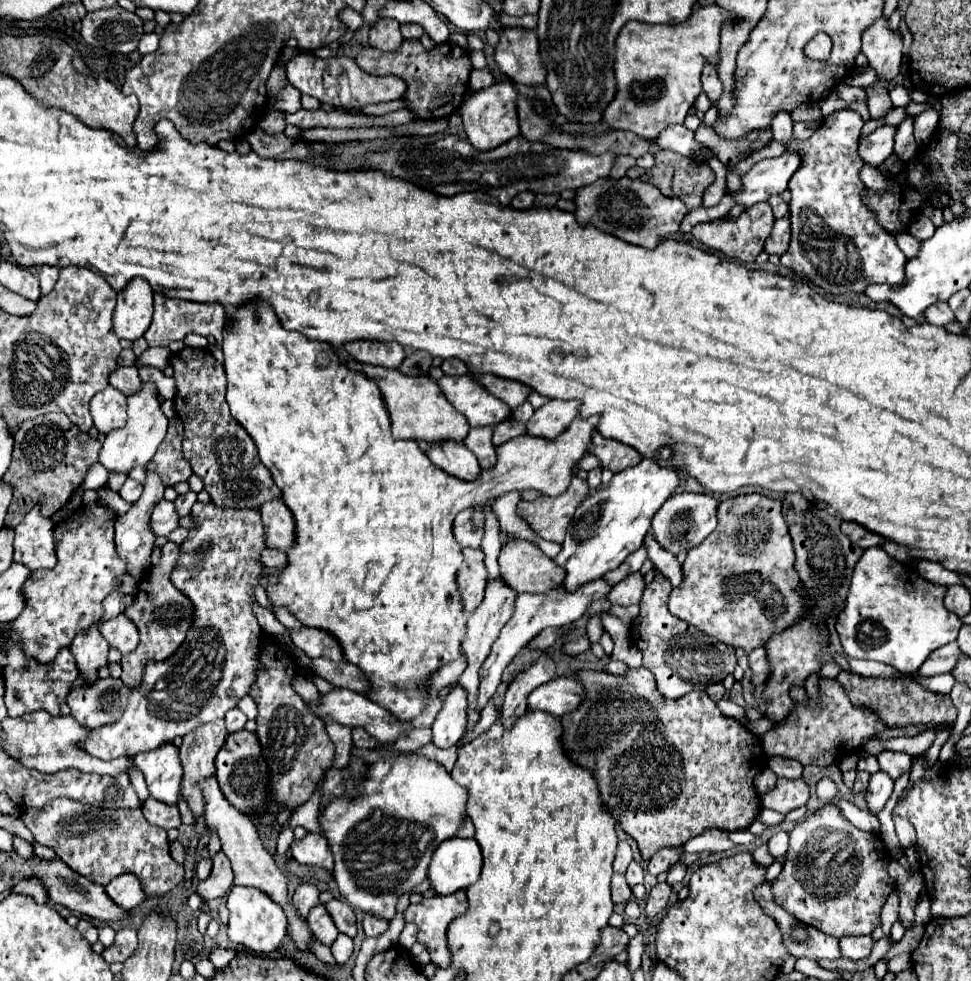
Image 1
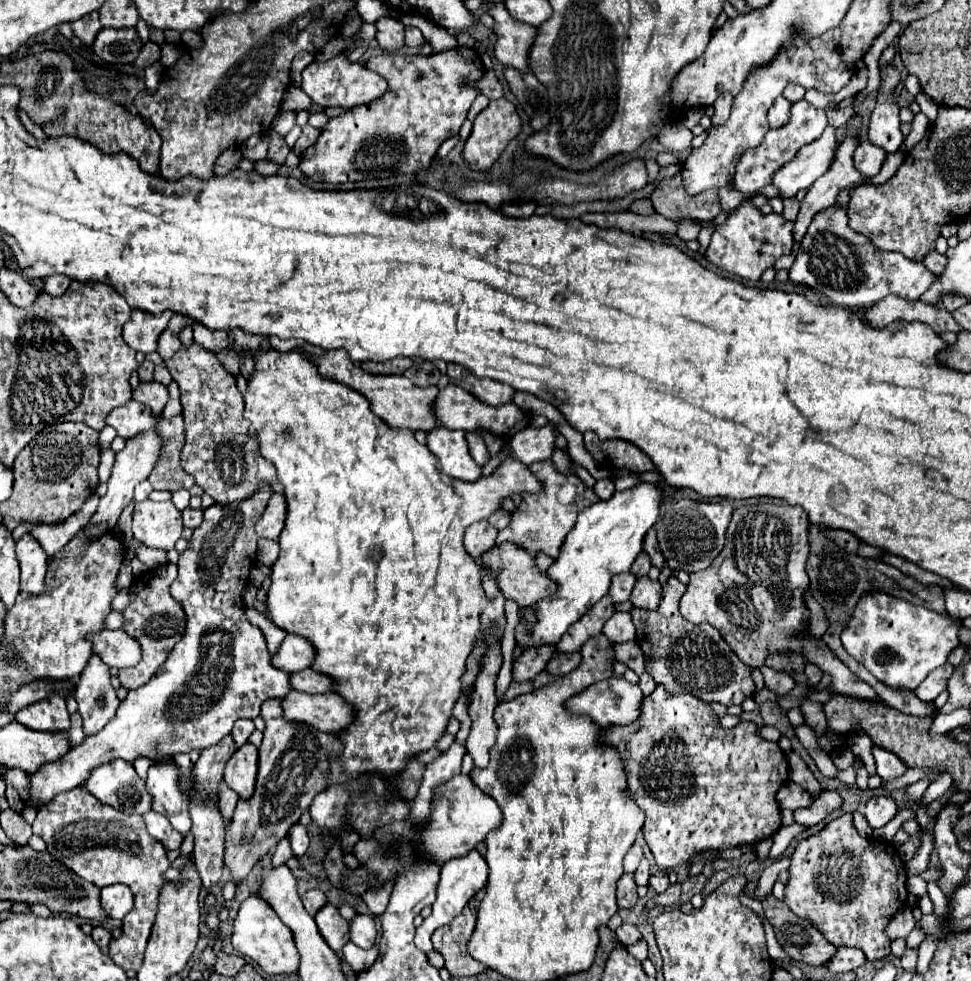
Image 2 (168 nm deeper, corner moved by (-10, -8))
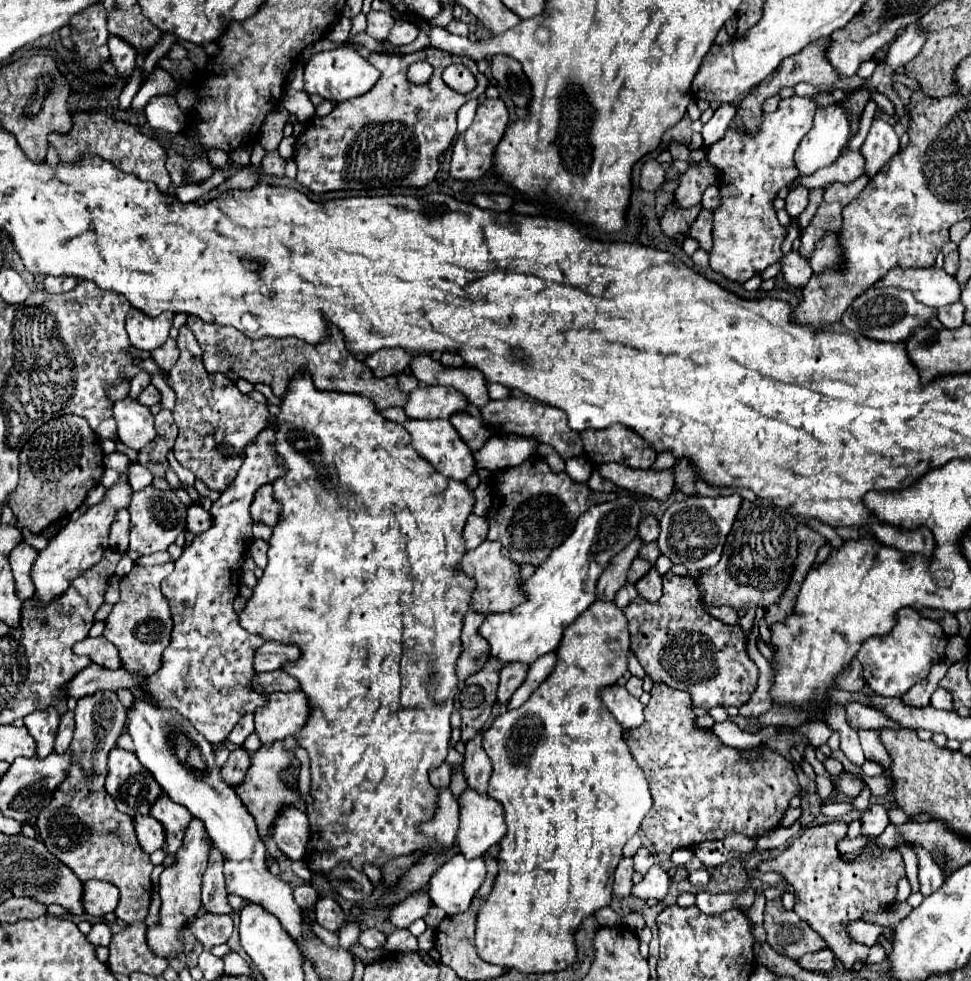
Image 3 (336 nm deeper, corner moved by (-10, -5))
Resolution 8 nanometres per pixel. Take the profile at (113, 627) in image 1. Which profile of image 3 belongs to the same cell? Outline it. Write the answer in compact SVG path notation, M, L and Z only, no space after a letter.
M104 636L100 638L86 638L82 642L78 642L72 648L74 654L78 656L88 656L94 664L116 670L118 666L122 666L120 656L118 656L118 648L114 648L114 644L110 644L110 640L106 640Z

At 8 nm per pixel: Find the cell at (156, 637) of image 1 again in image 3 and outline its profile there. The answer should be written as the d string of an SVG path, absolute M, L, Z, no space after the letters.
M174 562L162 566L134 566L128 576L120 578L120 600L106 618L104 636L118 648L122 666L130 672L154 674L162 664L162 652L170 644L172 618L160 582L174 570Z

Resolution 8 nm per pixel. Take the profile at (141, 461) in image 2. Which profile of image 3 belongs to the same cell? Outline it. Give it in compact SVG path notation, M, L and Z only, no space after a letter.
M124 472L120 476L118 484L108 490L104 502L88 508L88 512L82 514L78 520L70 520L58 534L54 534L48 540L48 546L38 554L38 558L30 570L30 578L34 584L34 598L38 598L40 602L46 602L46 600L54 600L54 596L62 596L62 592L66 592L66 588L70 586L70 580L78 578L82 572L90 570L94 564L98 564L102 560L104 552L110 548L110 544L108 544L110 524L116 516L116 510L128 506L130 492L132 492L132 488L130 488L128 476Z

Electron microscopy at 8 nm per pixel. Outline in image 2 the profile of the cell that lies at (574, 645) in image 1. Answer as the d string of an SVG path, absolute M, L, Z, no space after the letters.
M554 653L554 657L550 659L546 671L548 673L554 673L554 675L566 675L570 671L574 671L582 661L582 655L580 653L570 653L570 655L558 655Z

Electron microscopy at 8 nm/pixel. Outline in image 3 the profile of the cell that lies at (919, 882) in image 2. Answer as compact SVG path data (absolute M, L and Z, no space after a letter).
M910 846L920 860L920 868L918 868L918 880L920 880L920 892L924 896L930 896L934 890L940 888L940 884L944 882L944 872L932 862L930 856L926 856L926 852L922 848Z

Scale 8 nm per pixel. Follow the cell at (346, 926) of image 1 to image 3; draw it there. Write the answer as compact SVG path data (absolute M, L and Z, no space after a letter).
M368 928L360 934L360 940L358 940L362 946L366 948L382 948L384 942L386 942L386 934L382 934L380 930L376 928Z

